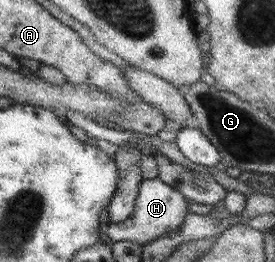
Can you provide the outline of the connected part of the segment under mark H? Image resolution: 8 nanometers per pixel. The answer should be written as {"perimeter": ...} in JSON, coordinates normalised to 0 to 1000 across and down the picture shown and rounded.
{"perimeter":[[[578,679],[516,683],[505,702],[502,737],[491,756],[480,817],[422,863],[396,851],[353,859],[353,905],[367,912],[385,897],[396,920],[476,920],[484,927],[535,931],[585,893],[604,893],[622,874],[644,874],[665,851],[665,828],[687,813],[680,771],[665,744],[600,706]]]}

